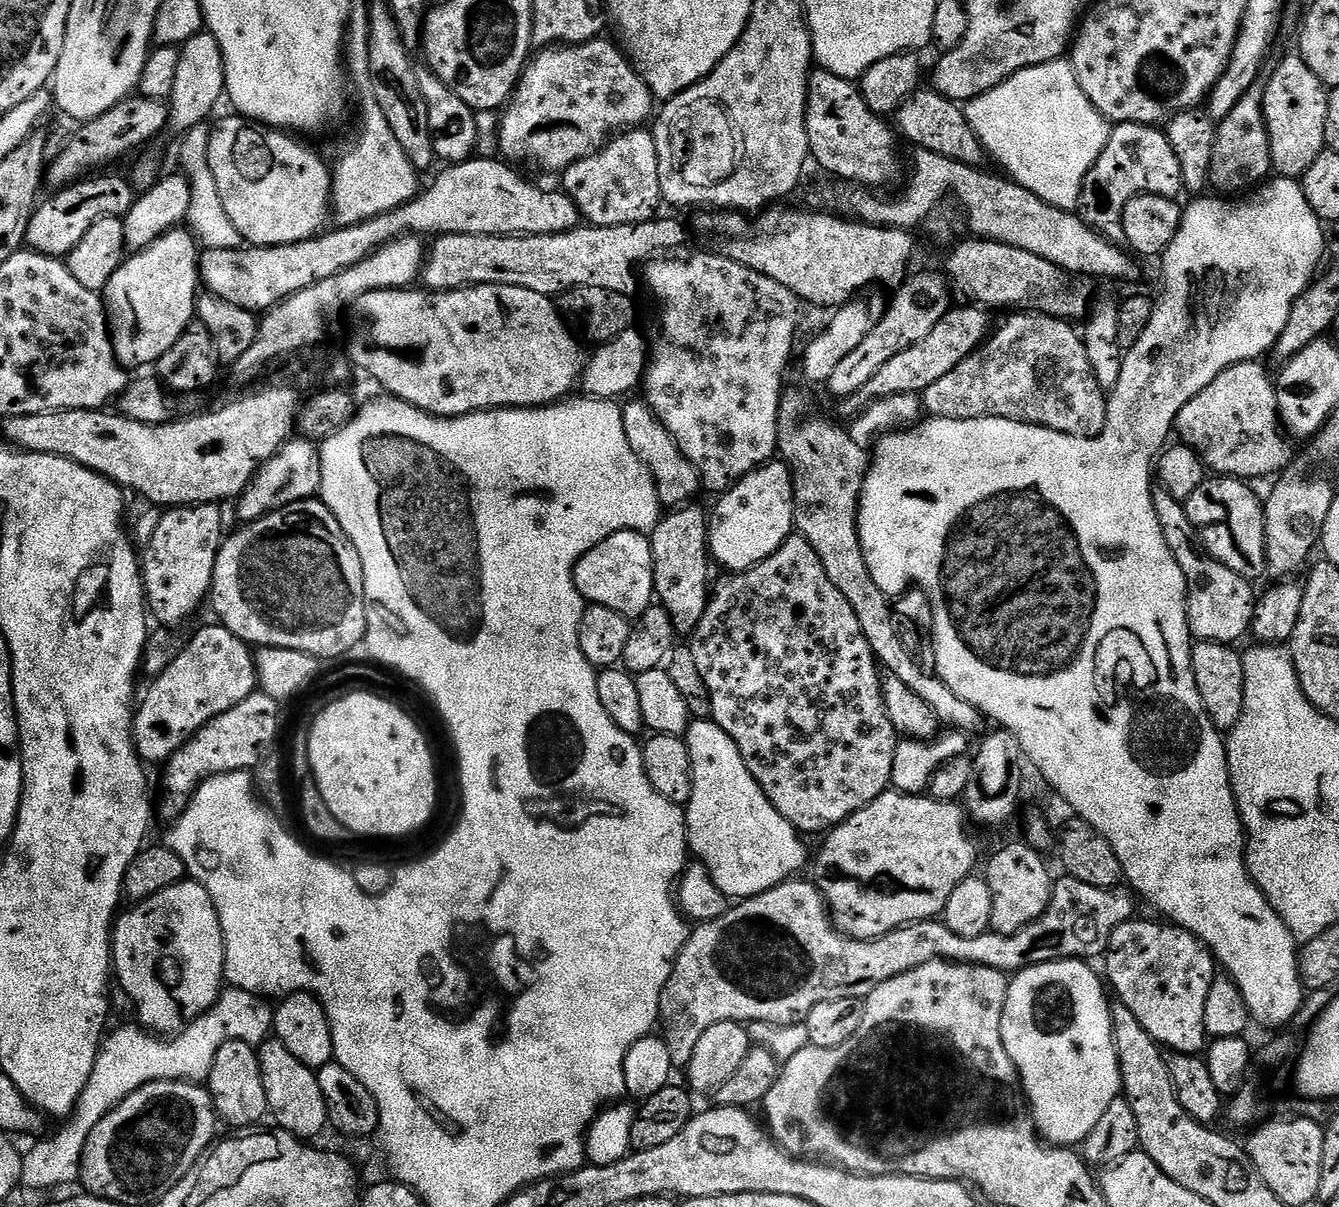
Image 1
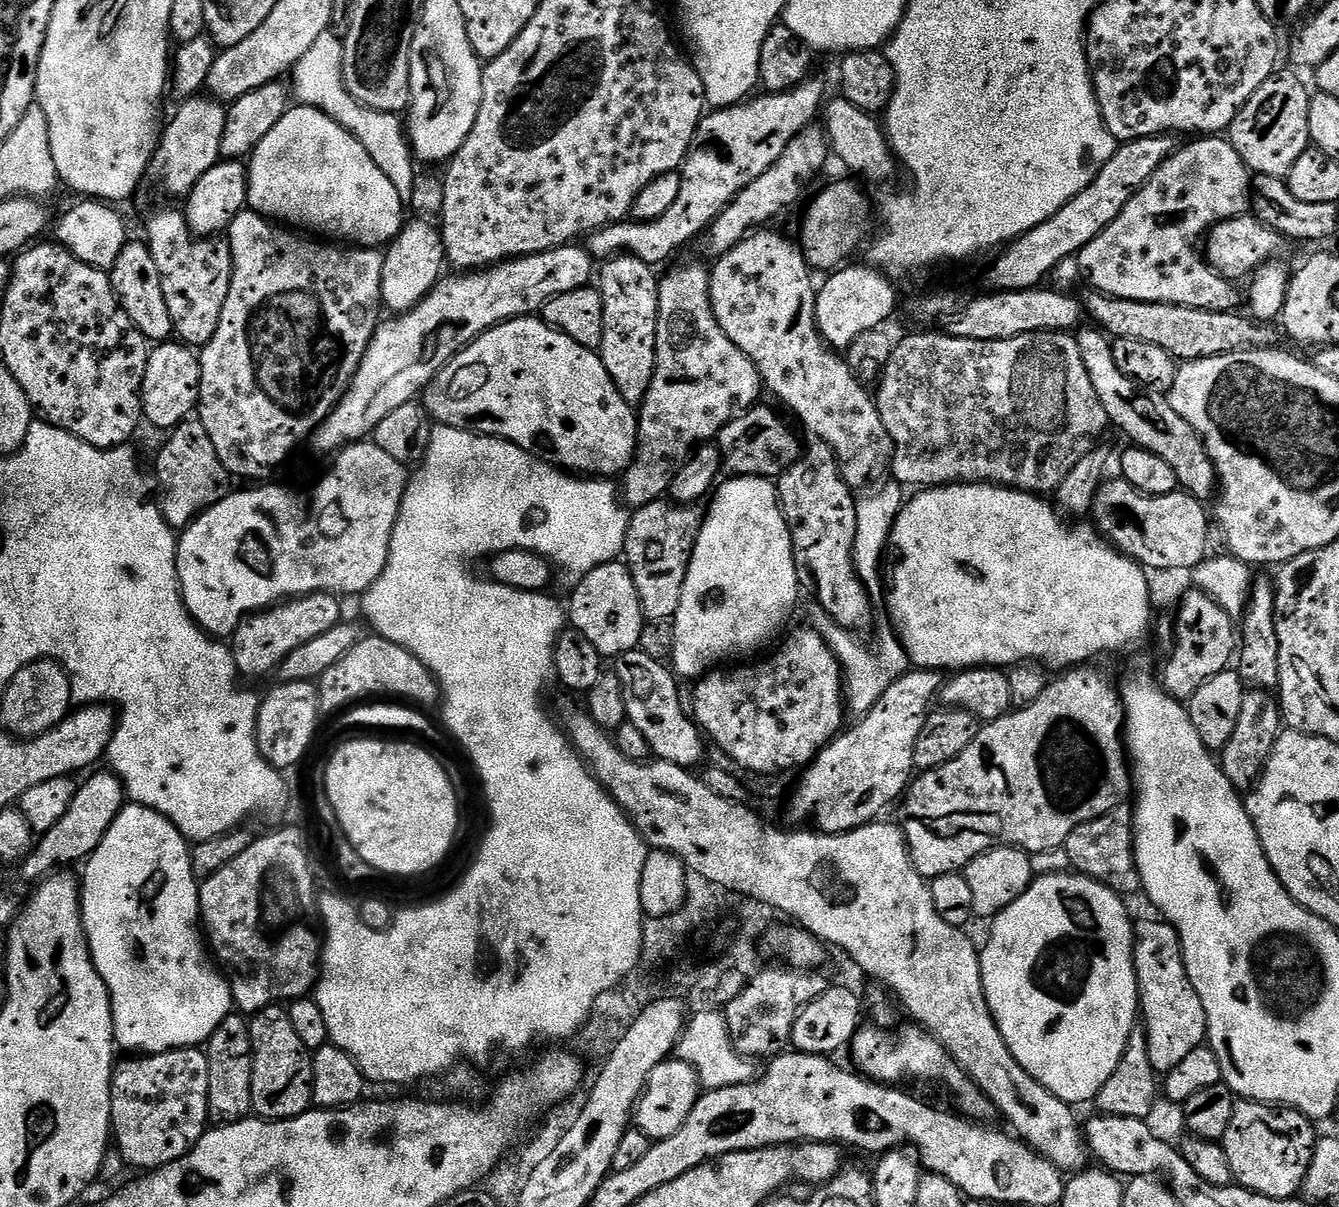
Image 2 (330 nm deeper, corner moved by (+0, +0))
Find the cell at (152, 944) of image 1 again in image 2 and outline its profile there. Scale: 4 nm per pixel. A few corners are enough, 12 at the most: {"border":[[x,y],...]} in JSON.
{"border":[[141,804],[83,868],[84,937],[132,1054],[209,1041],[232,986],[190,841]]}

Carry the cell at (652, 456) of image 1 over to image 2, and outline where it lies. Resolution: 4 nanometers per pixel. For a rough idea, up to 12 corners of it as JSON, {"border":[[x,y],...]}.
{"border":[[618,255],[598,283],[598,355],[618,394],[639,405],[654,378],[653,265]]}

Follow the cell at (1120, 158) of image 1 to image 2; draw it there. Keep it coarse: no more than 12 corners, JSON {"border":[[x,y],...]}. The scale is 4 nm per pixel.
{"border":[[1227,139],[1177,147],[1083,248],[1097,292],[1237,311],[1202,251],[1245,215]]}

